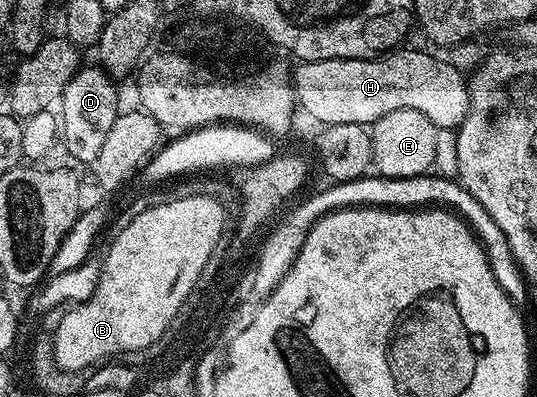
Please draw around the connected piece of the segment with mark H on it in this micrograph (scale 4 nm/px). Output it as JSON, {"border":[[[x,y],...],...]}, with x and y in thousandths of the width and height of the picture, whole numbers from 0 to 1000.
{"border":[[[775,121],[732,126],[696,151],[585,151],[559,156],[549,166],[547,219],[553,264],[574,292],[583,292],[596,317],[618,312],[693,315],[711,287],[726,287],[726,277],[762,272],[778,277],[778,287],[793,287],[814,327],[857,320],[872,282],[872,214],[866,184],[831,156],[812,154],[803,128],[780,131]]]}

